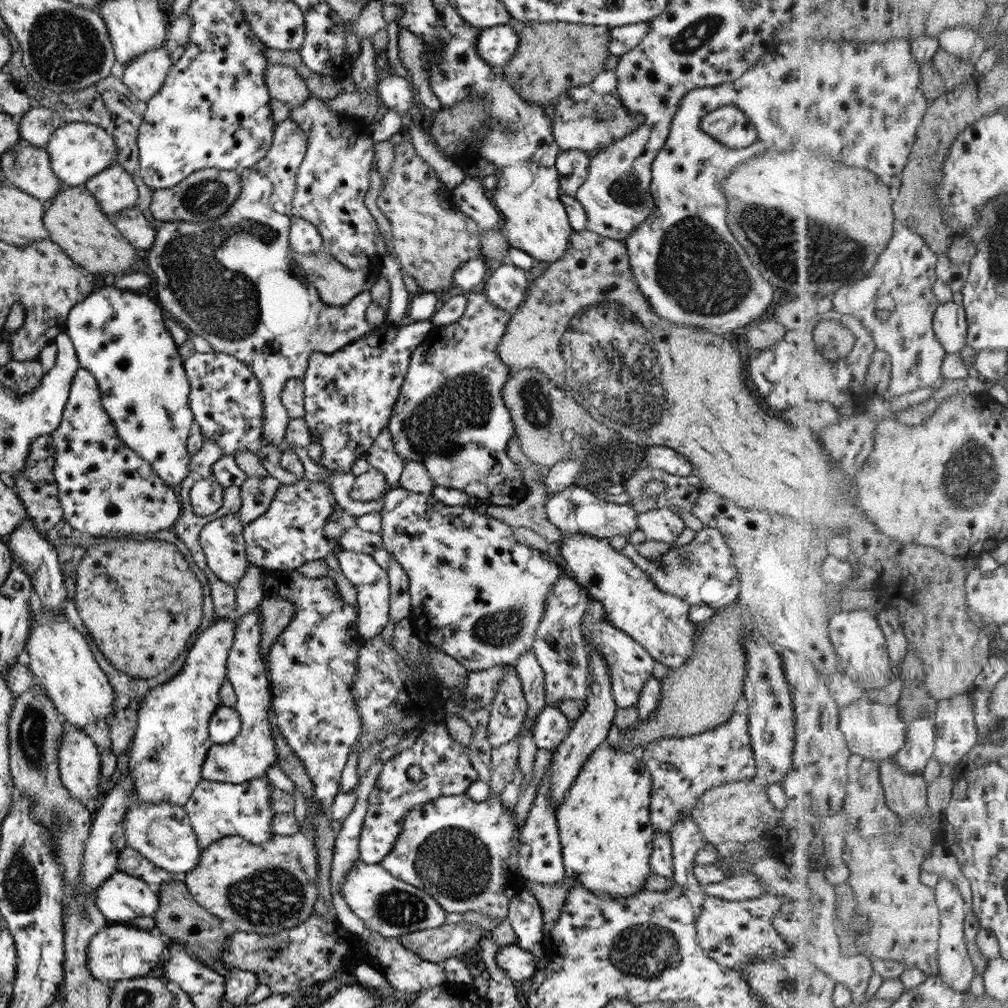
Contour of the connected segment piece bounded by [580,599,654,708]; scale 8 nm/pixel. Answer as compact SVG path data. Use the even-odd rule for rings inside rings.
M589 599L587 605L582 618L580 633L585 642L589 641L590 645L595 645L607 661L610 672L610 689L616 708L635 707L645 681L652 676L651 668L653 668L654 660L631 637L618 631L606 621L601 604Z

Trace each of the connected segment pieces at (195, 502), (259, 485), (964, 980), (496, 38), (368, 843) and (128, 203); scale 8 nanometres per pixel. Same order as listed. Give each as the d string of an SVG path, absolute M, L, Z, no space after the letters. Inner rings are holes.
M213 478L195 482L188 493L192 512L199 517L217 512L222 502L222 491Z
M249 476L240 485L239 499L241 502L237 516L239 516L242 528L263 515L263 512L267 512L269 503L277 494L277 488L280 486L281 484L275 478L260 479L257 476Z
M941 877L935 889L942 924L940 929L940 948L937 951L937 958L940 963L940 972L938 975L949 986L965 994L970 991L969 988L971 988L975 976L978 975L975 964L972 963L971 956L967 952L967 948L965 948L965 923L970 918L967 914L969 908L963 898L962 892L954 882Z
M507 25L480 29L477 36L477 56L498 71L503 68L517 48L518 36Z
M444 720L427 721L420 729L417 740L410 748L403 749L382 764L375 784L370 788L366 813L358 836L358 858L365 864L378 864L391 850L401 830L402 816L412 806L423 804L438 796L451 796L465 793L477 773L470 763L468 747L455 743L449 737ZM411 764L421 768L419 781L409 781L405 769Z
M115 162L94 177L87 179L84 187L108 217L114 216L123 209L136 206L138 192L131 175Z

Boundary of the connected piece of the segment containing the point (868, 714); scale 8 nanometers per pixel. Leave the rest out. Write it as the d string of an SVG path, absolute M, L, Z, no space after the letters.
M867 696L840 709L840 730L852 754L861 754L876 762L895 757L904 744L909 742L908 723L899 719L897 710L897 705L872 703Z

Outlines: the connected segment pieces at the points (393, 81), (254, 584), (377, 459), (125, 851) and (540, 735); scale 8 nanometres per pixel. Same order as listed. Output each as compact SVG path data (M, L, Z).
M387 73L378 80L376 94L381 105L387 110L397 112L400 117L409 113L412 107L415 108L409 83L395 73Z
M247 560L246 573L237 581L235 608L231 616L234 623L234 631L235 624L238 624L240 616L249 612L251 608L256 608L265 597L265 592L263 592L260 581L262 570L261 566L252 564L252 562L248 562Z
M385 426L362 457L364 463L370 468L383 474L387 488L397 487L397 480L403 466L402 459L393 452L393 446L389 429Z
M131 847L122 848L117 855L116 872L123 872L129 876L137 877L149 887L154 889L167 881L177 881L182 877L171 874L162 868L157 868L151 861L143 858Z
M545 705L532 726L533 745L551 751L563 741L570 727L571 722L559 709Z

